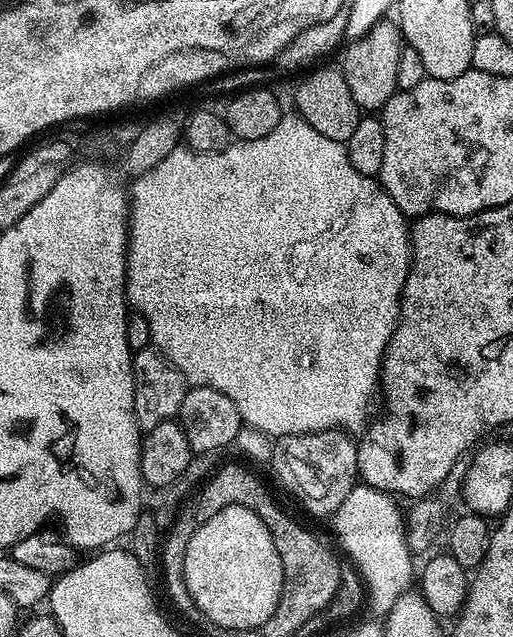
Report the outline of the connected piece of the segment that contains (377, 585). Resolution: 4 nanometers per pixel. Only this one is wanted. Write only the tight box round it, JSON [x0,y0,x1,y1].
[331,490,415,618]

